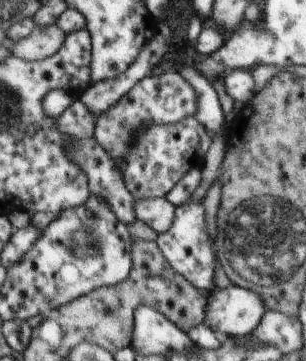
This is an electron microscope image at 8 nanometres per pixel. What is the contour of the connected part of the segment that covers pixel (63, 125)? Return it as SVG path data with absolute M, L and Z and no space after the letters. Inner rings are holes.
M78 98L59 116L56 127L75 139L93 139L97 119Z

